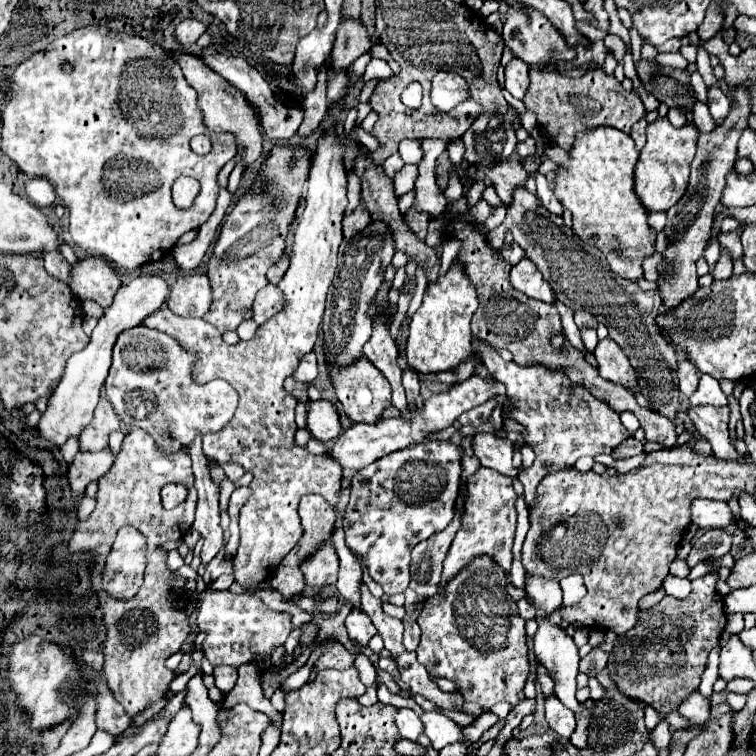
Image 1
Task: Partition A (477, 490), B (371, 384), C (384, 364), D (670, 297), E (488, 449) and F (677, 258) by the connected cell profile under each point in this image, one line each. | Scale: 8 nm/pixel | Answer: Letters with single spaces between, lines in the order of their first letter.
A
B
C
D F
E

